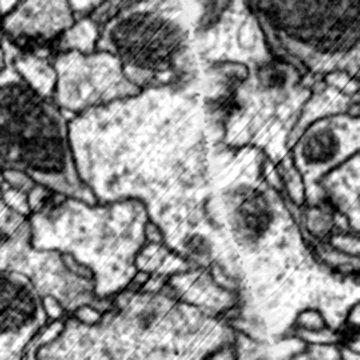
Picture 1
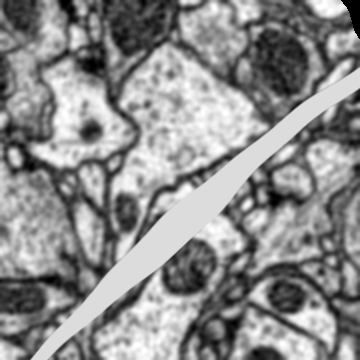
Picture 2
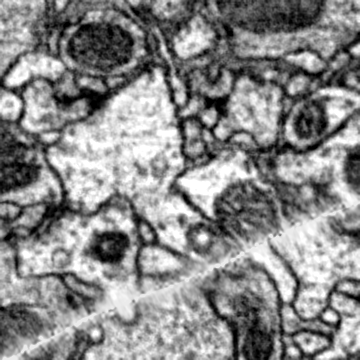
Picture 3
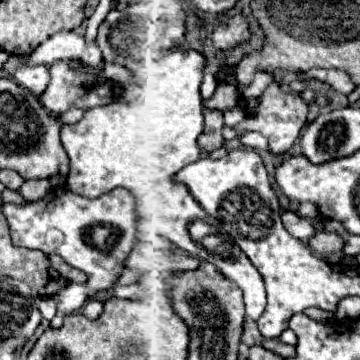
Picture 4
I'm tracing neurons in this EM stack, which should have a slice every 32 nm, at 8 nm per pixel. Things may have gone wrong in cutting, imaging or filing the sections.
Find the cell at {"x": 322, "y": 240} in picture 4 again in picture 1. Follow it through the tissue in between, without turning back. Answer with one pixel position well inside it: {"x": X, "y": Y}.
{"x": 345, "y": 244}

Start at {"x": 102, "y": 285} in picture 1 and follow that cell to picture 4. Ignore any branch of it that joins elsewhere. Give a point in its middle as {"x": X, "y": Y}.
{"x": 62, "y": 224}

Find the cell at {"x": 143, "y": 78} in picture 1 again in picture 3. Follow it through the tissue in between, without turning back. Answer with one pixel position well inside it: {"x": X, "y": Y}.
{"x": 91, "y": 85}

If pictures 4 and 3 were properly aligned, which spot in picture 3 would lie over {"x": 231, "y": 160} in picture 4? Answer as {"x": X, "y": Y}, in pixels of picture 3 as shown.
{"x": 219, "y": 162}

